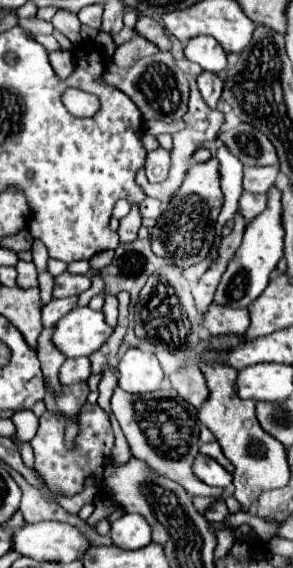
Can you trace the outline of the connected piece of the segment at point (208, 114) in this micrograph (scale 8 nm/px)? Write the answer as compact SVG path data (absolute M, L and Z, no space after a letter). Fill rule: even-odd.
M191 82L189 110L187 110L187 114L183 116L183 120L185 120L187 128L185 128L183 132L173 134L173 152L171 152L171 162L173 162L173 164L171 164L171 170L169 170L169 178L167 178L165 182L161 182L161 184L149 184L144 168L141 168L137 172L135 178L136 183L145 190L147 196L153 196L153 198L161 200L161 204L163 204L163 212L167 210L167 204L171 202L171 196L175 196L175 192L179 190L179 184L183 182L183 176L185 176L187 170L191 168L189 162L191 162L195 150L199 150L203 142L211 142L211 140L215 140L217 134L219 134L219 130L221 130L221 126L223 126L223 114L217 112L217 110L211 110L211 108L207 108L207 104L203 104L203 96L199 94L199 90L197 90L197 86L195 86L193 82Z

